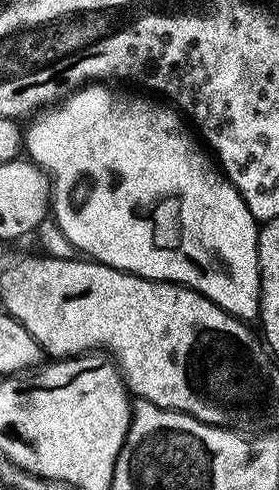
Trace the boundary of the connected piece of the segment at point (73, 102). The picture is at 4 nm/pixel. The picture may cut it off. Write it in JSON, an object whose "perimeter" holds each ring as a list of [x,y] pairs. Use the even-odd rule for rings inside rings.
{"perimeter":[[[86,85],[80,87],[78,91],[68,95],[60,103],[50,105],[40,113],[34,114],[31,119],[33,124],[24,128],[23,147],[27,155],[29,151],[28,158],[36,163],[51,180],[52,218],[59,225],[59,229],[63,229],[67,241],[71,241],[71,245],[78,252],[84,253],[92,260],[106,263],[120,271],[129,271],[144,279],[190,287],[193,291],[198,291],[200,295],[210,299],[215,305],[222,307],[227,313],[231,313],[235,318],[246,321],[256,320],[261,313],[261,270],[257,256],[259,223],[247,209],[245,198],[233,186],[233,182],[225,178],[218,164],[207,154],[198,136],[187,126],[180,110],[174,109],[168,102],[146,97],[144,94],[141,94],[142,96],[120,95],[119,92],[112,91],[109,87],[112,86]]]}

